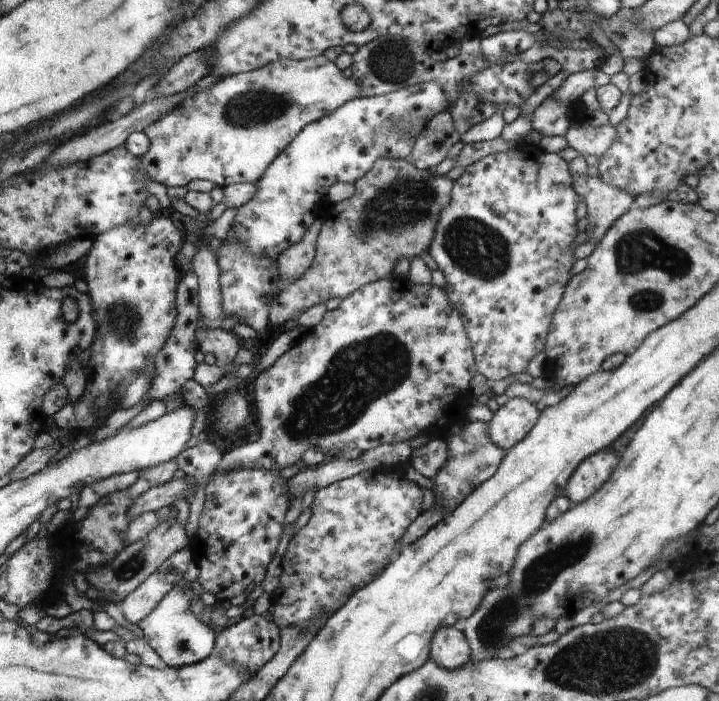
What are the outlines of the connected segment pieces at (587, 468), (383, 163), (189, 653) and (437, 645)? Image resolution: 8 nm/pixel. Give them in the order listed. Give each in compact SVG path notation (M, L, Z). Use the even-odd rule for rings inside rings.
M600 450L590 454L586 460L578 464L578 468L568 478L566 496L574 504L588 500L612 476L612 470L616 468L616 464L618 464L618 456L609 450Z
M380 157L372 165L370 172L359 178L354 185L355 191L350 198L330 207L332 218L329 224L320 229L316 243L316 256L308 270L304 272L304 276L294 280L288 288L284 288L280 294L270 300L268 314L272 327L282 326L308 308L316 304L326 304L330 298L338 297L344 300L360 287L384 277L393 276L394 265L400 258L412 259L426 253L434 238L438 214L450 202L454 181L446 178L445 175L435 175L434 170L420 170L405 159Z
M179 585L165 594L156 608L139 622L144 638L168 667L183 667L206 660L215 648L216 631L211 624L201 622L192 611L190 601L195 593Z
M440 626L430 644L430 659L444 670L456 670L471 662L471 648L464 633L454 626Z

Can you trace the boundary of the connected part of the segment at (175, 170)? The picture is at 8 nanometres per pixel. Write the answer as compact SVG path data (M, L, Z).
M324 55L302 60L280 58L280 60L276 60L276 62L267 64L262 68L221 78L216 84L214 84L214 86L210 86L210 88L206 88L206 90L200 90L200 92L196 92L196 94L184 98L184 100L180 102L180 105L176 105L170 110L170 112L168 112L168 114L160 116L156 122L152 122L150 126L146 126L146 128L143 129L143 132L148 136L151 143L148 151L141 156L141 166L146 169L146 174L148 174L151 180L154 182L160 182L160 184L164 184L164 186L168 188L186 187L187 184L194 179L207 180L212 182L212 184L215 184L215 186L222 188L238 183L254 184L262 178L262 175L266 172L270 163L272 163L273 160L285 150L285 147L294 140L294 137L302 130L302 128L308 123L316 122L316 120L324 118L324 116L330 112L334 112L336 108L340 108L342 104L346 104L348 100L360 98L360 92L362 92L362 88L360 88L358 82L352 77L346 78L346 76L342 76L342 70L338 69L338 66L336 66L335 63L324 58Z

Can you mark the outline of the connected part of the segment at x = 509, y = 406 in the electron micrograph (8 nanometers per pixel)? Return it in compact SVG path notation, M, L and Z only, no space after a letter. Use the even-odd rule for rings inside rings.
M509 398L494 411L488 423L488 436L502 450L510 450L534 428L540 413L536 403L528 398Z

